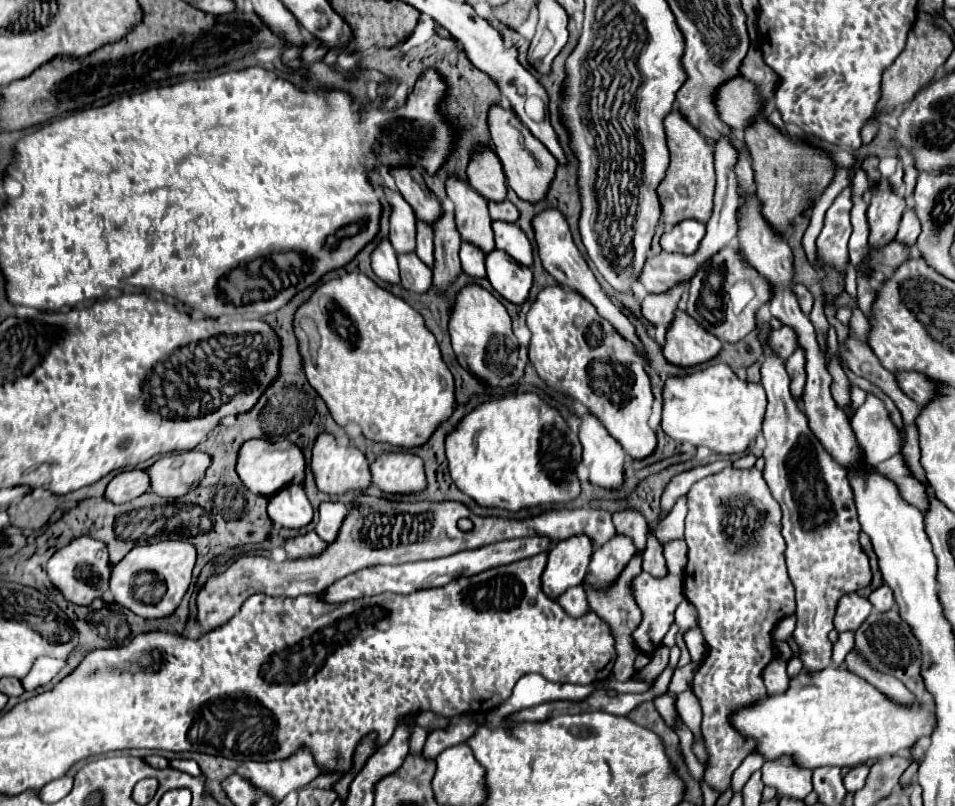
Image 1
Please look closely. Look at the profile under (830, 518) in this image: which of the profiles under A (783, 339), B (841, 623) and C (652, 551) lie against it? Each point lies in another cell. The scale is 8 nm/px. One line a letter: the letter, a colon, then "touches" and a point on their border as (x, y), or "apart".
A: touches (772, 349)
B: touches (837, 604)
C: apart

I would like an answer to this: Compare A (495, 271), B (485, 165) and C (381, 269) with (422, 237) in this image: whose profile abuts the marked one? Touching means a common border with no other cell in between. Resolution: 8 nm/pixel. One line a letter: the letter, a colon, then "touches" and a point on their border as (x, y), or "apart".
A: apart
B: apart
C: apart

